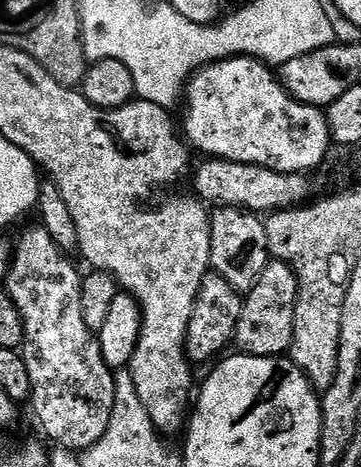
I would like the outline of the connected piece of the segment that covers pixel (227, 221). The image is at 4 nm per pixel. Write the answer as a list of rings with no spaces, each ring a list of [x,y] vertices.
[[[220,206],[210,217],[210,270],[220,273],[232,289],[245,293],[256,289],[264,265],[271,261],[265,222],[257,214],[242,207]]]

